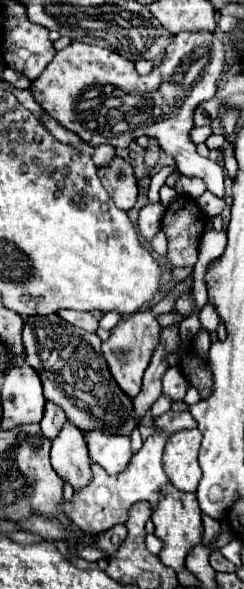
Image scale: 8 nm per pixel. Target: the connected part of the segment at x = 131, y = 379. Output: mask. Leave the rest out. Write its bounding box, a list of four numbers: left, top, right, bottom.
[102,276,192,398]

